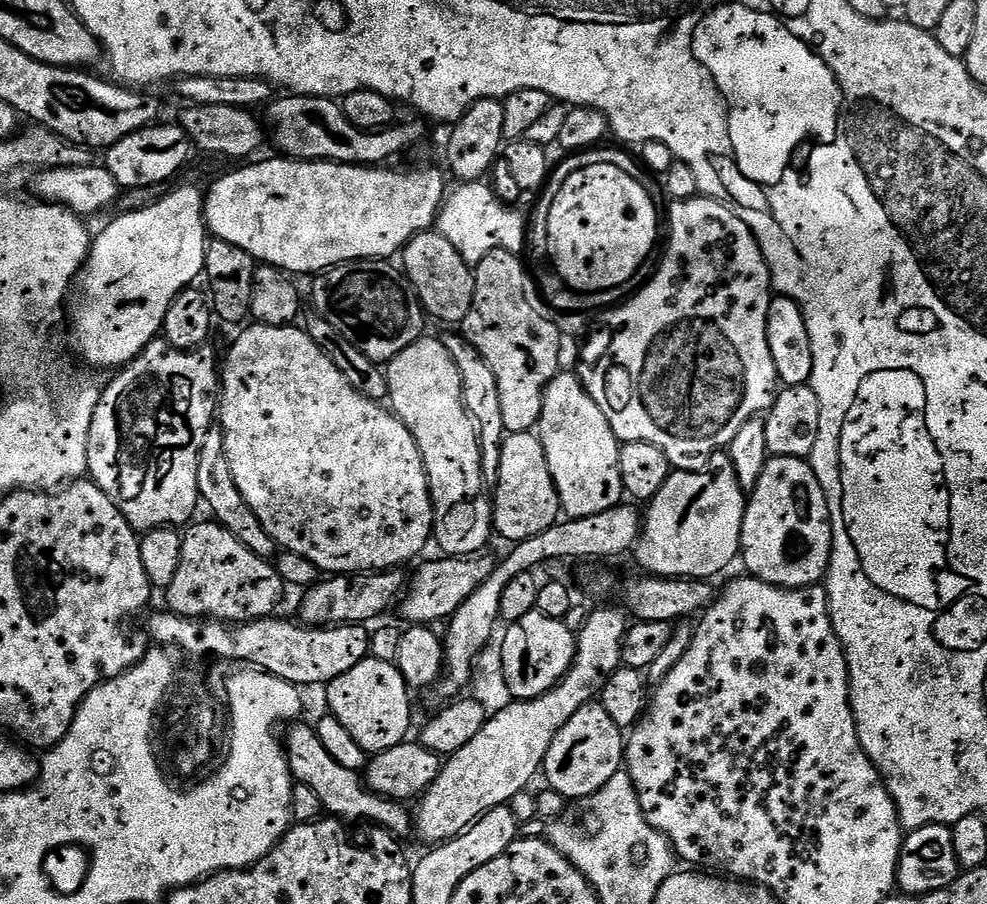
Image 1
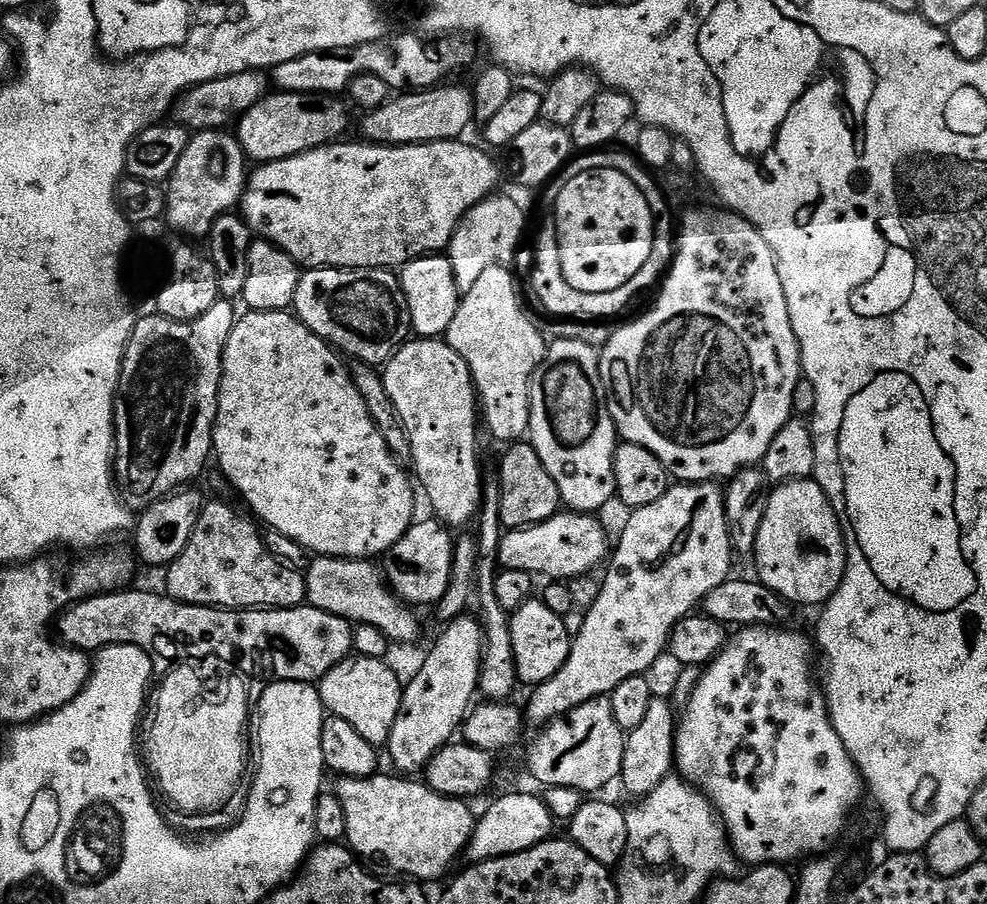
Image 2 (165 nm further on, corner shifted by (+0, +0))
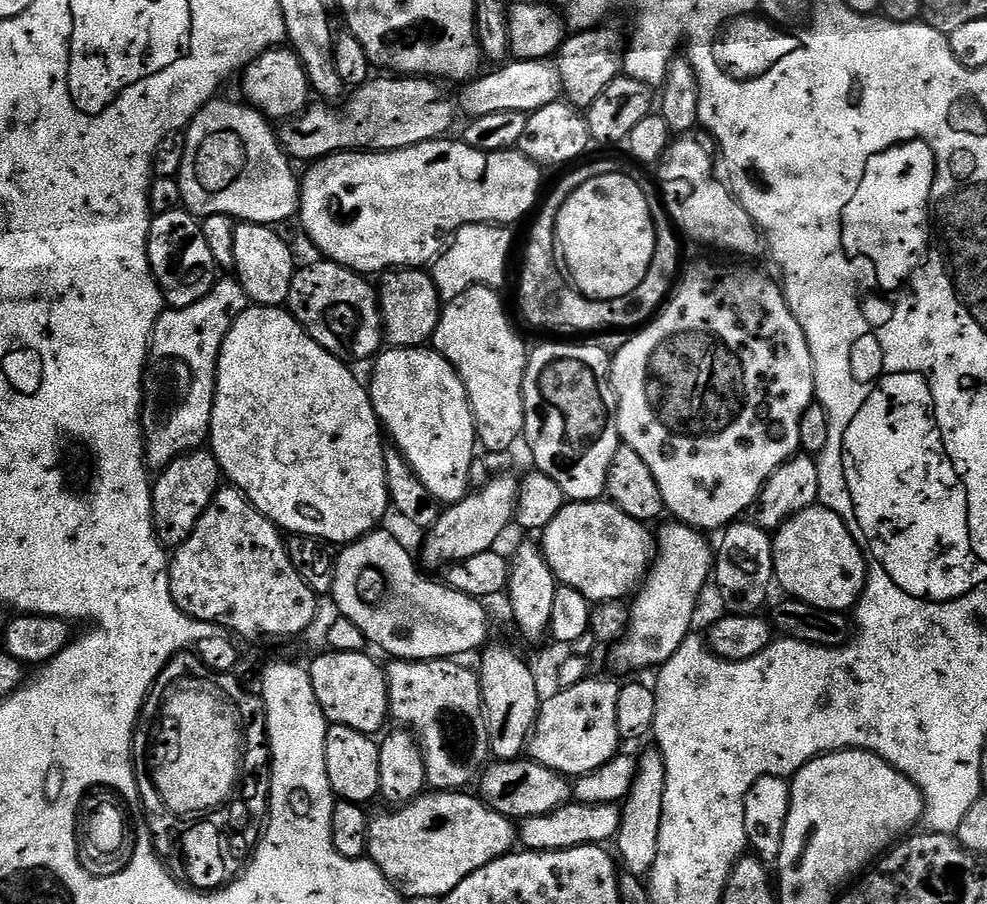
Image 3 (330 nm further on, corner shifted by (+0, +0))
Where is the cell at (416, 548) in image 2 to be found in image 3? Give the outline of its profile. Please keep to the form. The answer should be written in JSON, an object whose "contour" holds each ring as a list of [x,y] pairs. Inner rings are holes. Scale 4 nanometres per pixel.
{"contour":[[[496,476],[489,484],[443,509],[432,528],[427,529],[424,540],[424,560],[428,564],[451,566],[474,554],[493,551],[500,535],[513,523],[516,515],[516,498],[520,493],[520,480],[512,476]]]}

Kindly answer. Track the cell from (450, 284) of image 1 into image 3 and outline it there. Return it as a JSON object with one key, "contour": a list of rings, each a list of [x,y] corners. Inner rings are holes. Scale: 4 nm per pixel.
{"contour":[[[419,268],[389,270],[379,277],[380,317],[384,319],[384,340],[394,348],[419,348],[432,339],[440,321],[442,301],[431,275]]]}

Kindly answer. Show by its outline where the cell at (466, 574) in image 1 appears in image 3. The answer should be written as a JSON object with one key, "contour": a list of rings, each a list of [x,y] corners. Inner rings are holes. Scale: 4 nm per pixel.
{"contour":[[[607,499],[578,500],[565,503],[558,514],[542,530],[538,540],[544,560],[560,584],[578,590],[590,602],[605,600],[623,601],[633,595],[634,589],[645,579],[654,556],[654,540],[643,523],[626,514],[617,504]]]}

